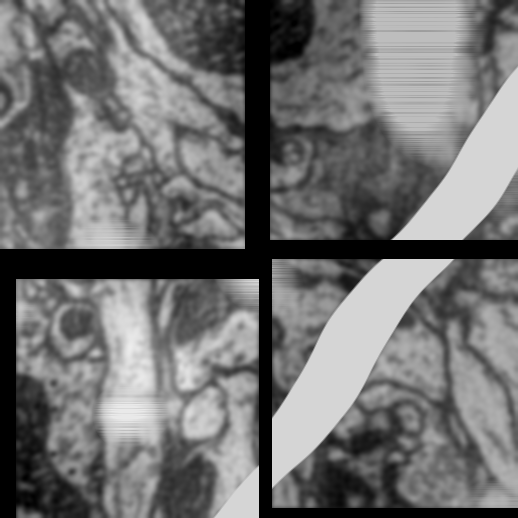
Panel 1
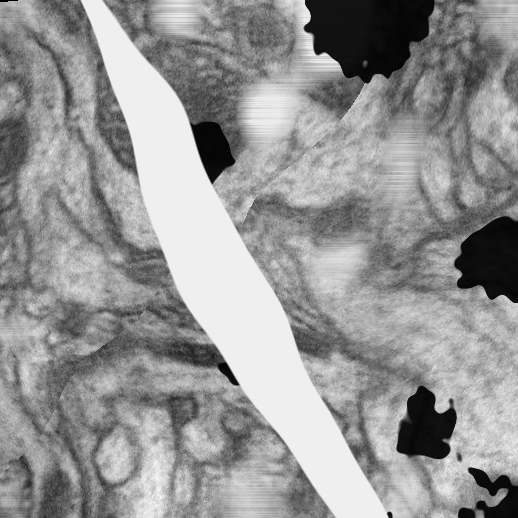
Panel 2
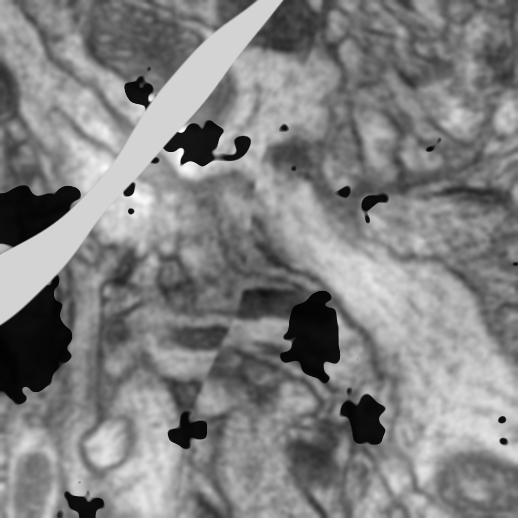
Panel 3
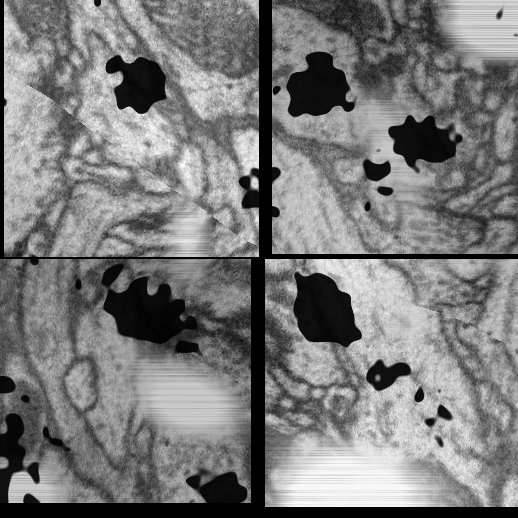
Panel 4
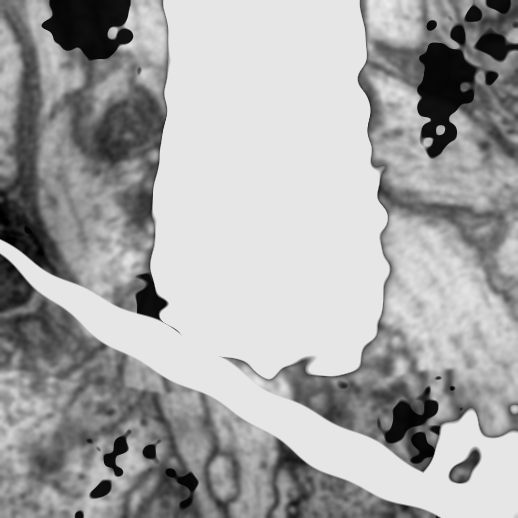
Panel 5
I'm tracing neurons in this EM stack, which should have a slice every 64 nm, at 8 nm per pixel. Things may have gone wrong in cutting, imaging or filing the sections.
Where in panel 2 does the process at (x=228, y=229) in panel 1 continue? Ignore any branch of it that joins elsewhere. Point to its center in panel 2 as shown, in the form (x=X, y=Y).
(x=88, y=345)

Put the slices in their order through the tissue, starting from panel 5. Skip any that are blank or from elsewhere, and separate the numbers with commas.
5, 4, 3, 2, 1

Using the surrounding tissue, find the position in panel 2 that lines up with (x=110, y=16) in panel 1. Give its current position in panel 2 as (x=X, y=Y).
(x=57, y=74)

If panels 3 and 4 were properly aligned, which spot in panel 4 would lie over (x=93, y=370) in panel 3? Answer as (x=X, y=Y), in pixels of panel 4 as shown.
(x=63, y=293)

